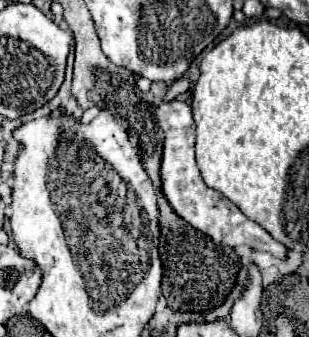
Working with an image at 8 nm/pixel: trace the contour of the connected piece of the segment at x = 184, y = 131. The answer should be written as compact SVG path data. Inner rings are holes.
M182 101L172 103L160 103L158 111L158 125L164 131L164 151L162 151L162 165L160 165L160 177L162 177L162 193L166 201L170 201L170 207L178 217L182 217L190 227L198 229L206 237L210 237L216 243L238 247L248 245L258 251L268 251L274 257L286 257L286 247L278 241L274 241L258 223L250 221L232 201L222 197L216 189L210 189L198 171L196 159L194 159L194 143L196 143L196 127L192 119L190 105Z

